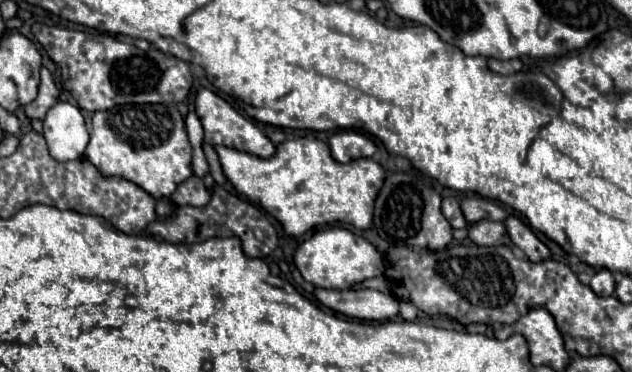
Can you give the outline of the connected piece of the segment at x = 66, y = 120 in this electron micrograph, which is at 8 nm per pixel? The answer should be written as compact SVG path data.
M71 103L53 105L47 111L45 119L43 119L43 137L47 139L49 153L53 155L53 159L57 159L57 161L73 161L73 159L83 157L83 151L85 151L85 147L89 143L89 133L87 133L85 119L83 119L79 107L75 107Z

